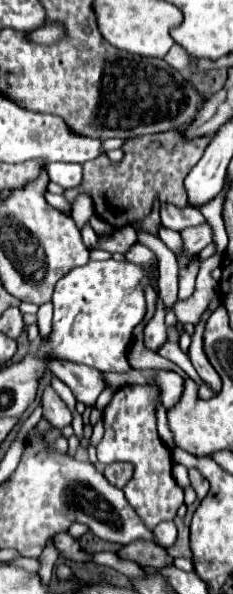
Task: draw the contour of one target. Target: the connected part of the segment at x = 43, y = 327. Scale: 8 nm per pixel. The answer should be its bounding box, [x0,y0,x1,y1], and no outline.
[38,302,52,336]

